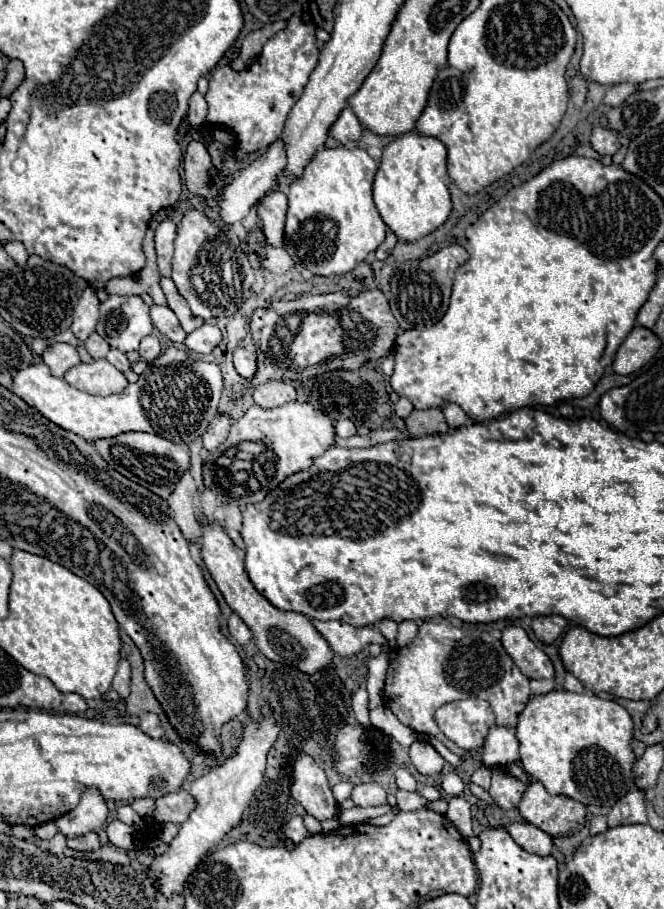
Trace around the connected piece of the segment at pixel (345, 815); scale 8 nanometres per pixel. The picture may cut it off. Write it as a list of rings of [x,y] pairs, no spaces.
[[[384,804],[384,806],[378,806],[378,808],[350,808],[350,810],[340,810],[338,814],[338,820],[340,824],[358,824],[358,822],[364,822],[366,818],[374,818],[374,816],[382,816],[386,812],[390,812],[392,806],[390,804]]]

